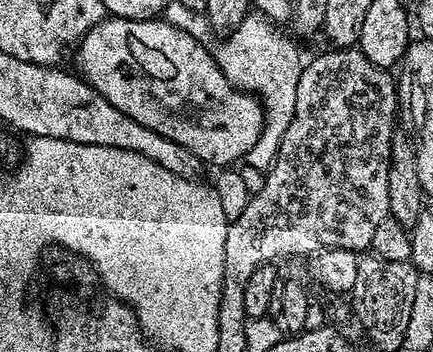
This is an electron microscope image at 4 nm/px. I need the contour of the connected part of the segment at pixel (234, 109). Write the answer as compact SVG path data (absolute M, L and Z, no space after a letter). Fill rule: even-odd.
M105 17L88 31L74 52L78 74L109 105L121 109L133 121L169 137L177 145L189 149L204 164L216 163L216 168L223 169L234 159L242 160L257 137L261 137L263 128L263 104L256 96L233 86L220 69L216 56L203 48L204 44L194 39L187 31L169 25L162 18L153 19L116 19Z

